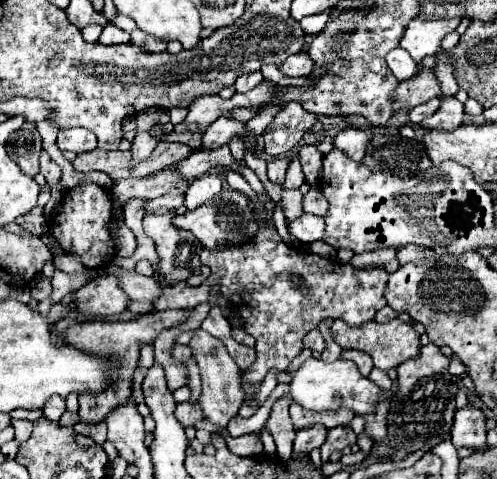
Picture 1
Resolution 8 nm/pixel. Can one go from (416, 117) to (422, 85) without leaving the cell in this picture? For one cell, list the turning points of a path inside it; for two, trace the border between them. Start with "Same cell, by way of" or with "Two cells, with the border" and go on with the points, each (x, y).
Two cells, with the border (408, 110), (415, 108), (416, 106), (420, 106), (420, 104), (425, 104), (426, 102), (428, 102), (428, 100), (431, 100), (432, 98), (440, 97)

